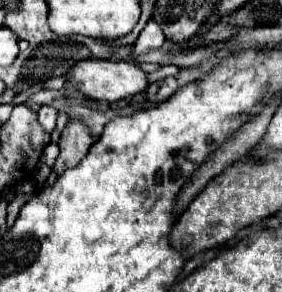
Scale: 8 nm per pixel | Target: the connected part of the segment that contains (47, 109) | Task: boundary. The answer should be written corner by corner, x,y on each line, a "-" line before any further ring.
41,106
41,110
37,112
39,116
39,124
43,126
43,130
47,130
49,134
55,130
55,118
57,118
57,110
51,106

